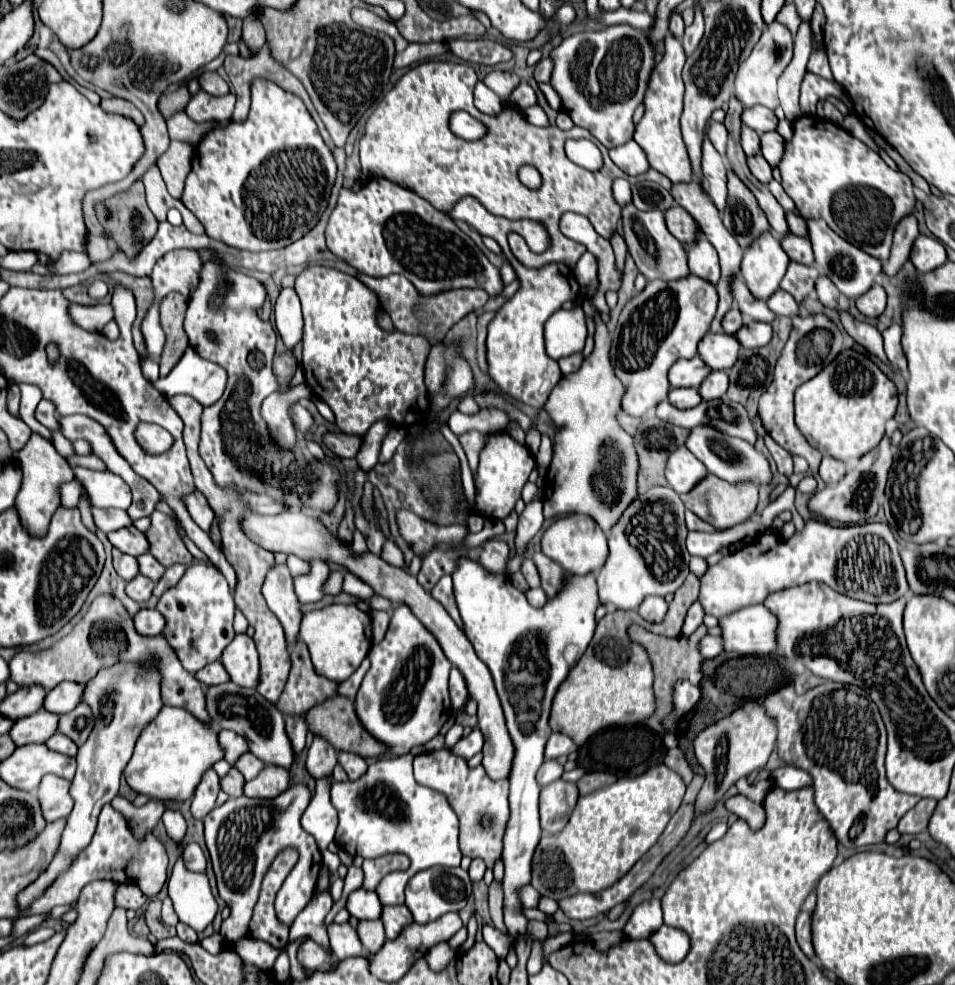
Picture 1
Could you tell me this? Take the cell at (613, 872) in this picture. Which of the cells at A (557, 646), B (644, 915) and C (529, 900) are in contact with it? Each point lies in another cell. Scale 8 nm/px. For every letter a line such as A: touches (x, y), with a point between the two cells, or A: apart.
A: touches (532, 859)
B: apart
C: touches (536, 889)

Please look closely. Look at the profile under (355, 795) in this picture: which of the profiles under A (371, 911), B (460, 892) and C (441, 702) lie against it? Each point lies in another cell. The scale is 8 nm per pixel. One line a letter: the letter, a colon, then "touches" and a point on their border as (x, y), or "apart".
A: touches (379, 898)
B: touches (423, 870)
C: touches (399, 755)

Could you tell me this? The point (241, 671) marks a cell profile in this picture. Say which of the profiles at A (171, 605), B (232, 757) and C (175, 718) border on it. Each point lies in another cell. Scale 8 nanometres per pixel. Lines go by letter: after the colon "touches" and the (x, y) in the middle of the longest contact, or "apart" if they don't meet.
A: touches (226, 646)
B: apart
C: apart

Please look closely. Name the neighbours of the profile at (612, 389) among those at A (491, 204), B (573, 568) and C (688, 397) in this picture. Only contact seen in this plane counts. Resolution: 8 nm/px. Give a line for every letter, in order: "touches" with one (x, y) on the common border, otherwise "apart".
A: touches (578, 259)
B: touches (588, 516)
C: apart

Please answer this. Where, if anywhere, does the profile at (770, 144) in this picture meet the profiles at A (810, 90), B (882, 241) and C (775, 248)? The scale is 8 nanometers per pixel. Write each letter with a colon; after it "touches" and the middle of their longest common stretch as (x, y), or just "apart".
A: apart
B: touches (783, 154)
C: apart

